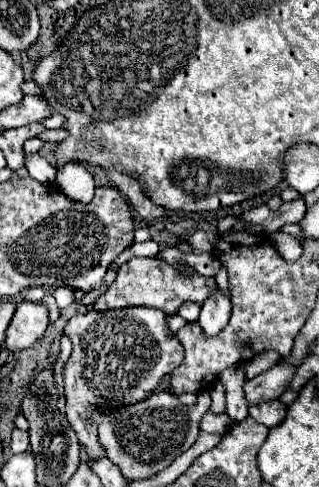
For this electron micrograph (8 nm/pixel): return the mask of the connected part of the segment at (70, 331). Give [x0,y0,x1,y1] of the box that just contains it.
[63,306,185,460]

